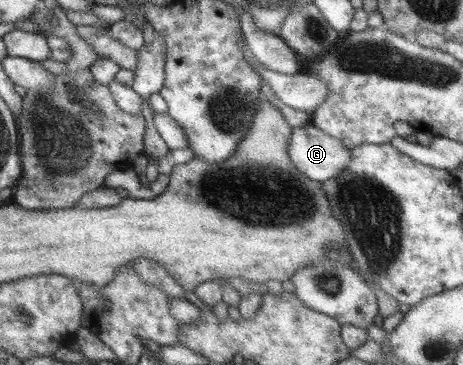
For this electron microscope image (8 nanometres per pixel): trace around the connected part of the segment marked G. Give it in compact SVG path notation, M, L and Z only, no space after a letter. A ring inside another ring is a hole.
M311 124L293 129L287 148L295 168L318 183L333 178L351 159L349 147Z

